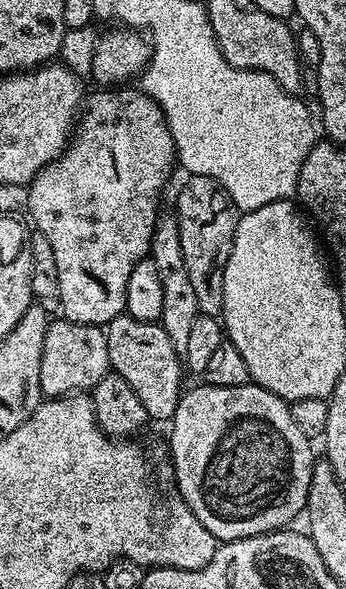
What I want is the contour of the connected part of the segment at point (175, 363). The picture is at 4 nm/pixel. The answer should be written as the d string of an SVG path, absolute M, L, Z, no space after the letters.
M121 314L115 316L108 325L108 363L111 371L126 378L130 390L138 394L138 402L146 406L146 414L153 421L171 421L178 410L182 395L180 372L182 373L182 356L174 350L166 330L159 322L151 324L134 319L133 316Z

